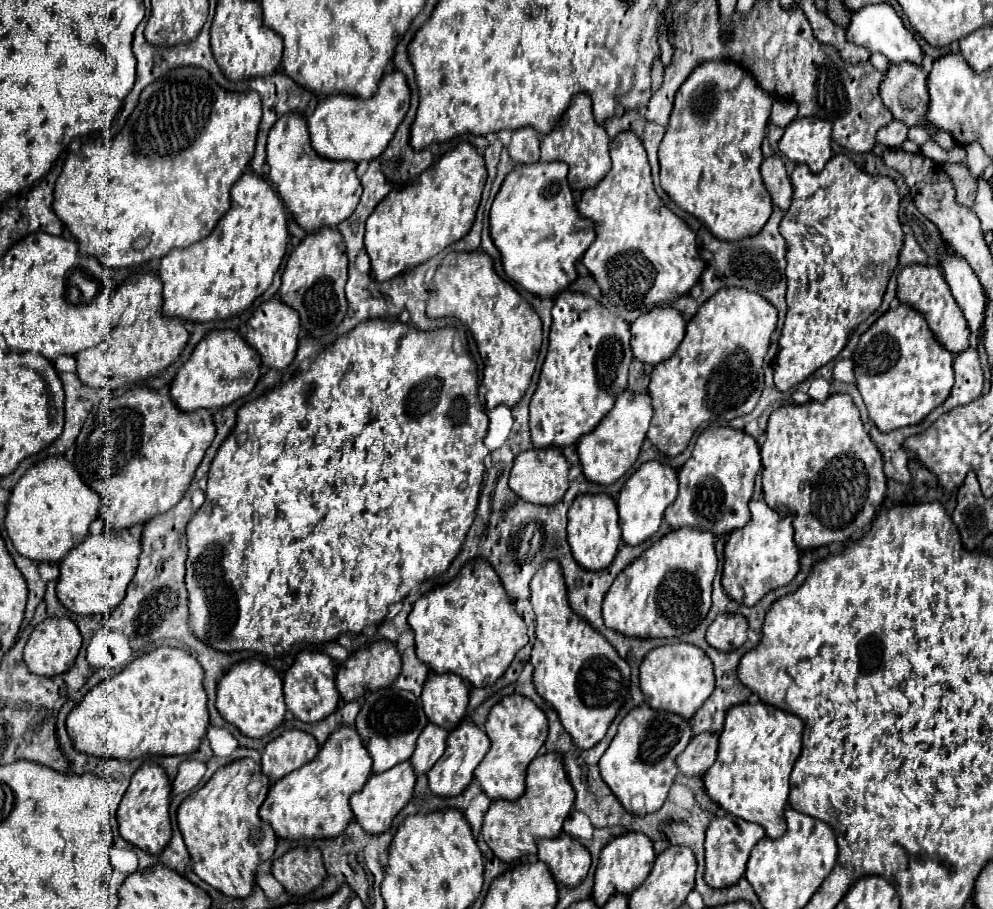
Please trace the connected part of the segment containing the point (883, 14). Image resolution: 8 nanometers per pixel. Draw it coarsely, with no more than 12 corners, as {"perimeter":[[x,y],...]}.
{"perimeter":[[890,2],[850,12],[846,40],[892,64],[922,62]]}

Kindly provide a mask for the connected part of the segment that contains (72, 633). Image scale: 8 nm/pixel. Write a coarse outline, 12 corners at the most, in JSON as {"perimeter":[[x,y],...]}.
{"perimeter":[[46,618],[24,646],[30,672],[72,668],[82,636],[70,618]]}

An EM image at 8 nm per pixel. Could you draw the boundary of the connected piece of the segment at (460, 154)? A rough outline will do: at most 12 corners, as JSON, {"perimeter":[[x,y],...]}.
{"perimeter":[[470,142],[366,220],[386,282],[462,240],[484,160]]}

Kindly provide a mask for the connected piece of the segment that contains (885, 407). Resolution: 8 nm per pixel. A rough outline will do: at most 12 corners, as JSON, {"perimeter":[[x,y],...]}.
{"perimeter":[[910,306],[882,314],[854,352],[880,432],[948,398],[954,354]]}

